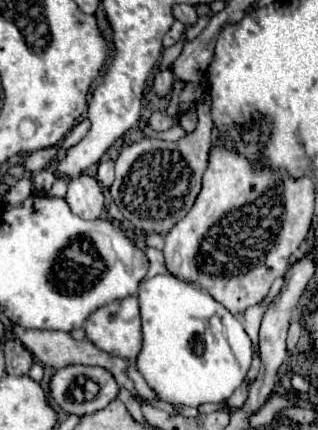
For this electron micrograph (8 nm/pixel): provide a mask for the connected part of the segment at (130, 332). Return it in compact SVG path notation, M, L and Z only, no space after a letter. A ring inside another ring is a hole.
M138 295L116 299L100 309L96 309L86 321L86 337L106 353L122 359L136 359L142 349L142 327L140 327L140 307Z

